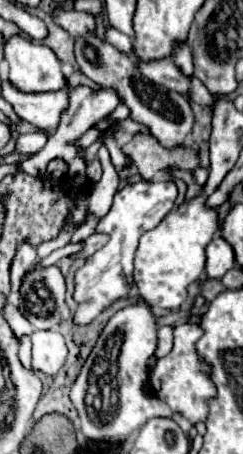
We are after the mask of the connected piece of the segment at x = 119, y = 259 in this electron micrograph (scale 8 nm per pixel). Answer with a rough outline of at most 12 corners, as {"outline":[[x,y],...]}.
{"outline":[[131,183],[75,271],[77,325],[127,297],[139,237],[175,207],[175,183]]}

